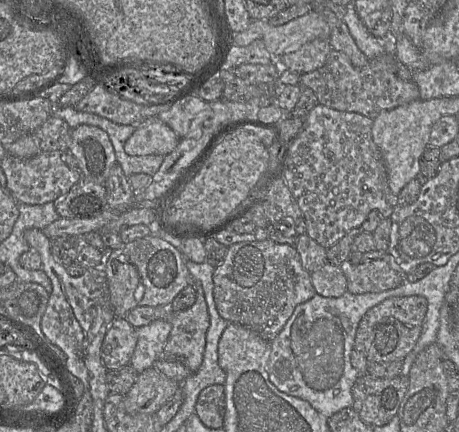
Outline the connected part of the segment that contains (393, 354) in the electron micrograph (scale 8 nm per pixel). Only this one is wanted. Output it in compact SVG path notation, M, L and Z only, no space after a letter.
M412 295L391 297L370 308L361 318L355 335L354 349L361 352L368 361L403 361L414 349L422 332L427 312L427 299Z

